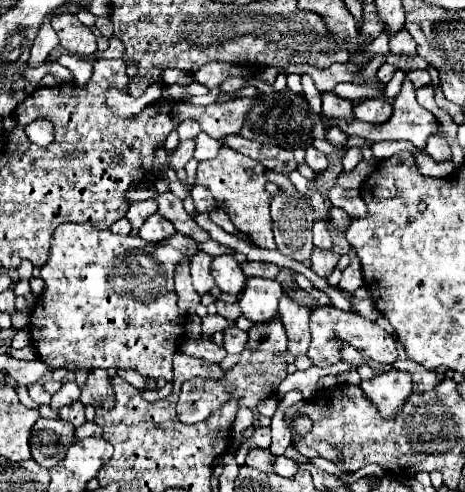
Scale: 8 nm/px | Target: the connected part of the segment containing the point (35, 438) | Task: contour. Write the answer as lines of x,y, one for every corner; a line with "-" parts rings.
39,418
31,428
31,454
43,468
53,468
63,460
67,448
75,442
73,424
61,418

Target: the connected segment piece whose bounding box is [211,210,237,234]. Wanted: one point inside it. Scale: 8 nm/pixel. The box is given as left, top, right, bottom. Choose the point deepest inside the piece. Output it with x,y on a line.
220,218

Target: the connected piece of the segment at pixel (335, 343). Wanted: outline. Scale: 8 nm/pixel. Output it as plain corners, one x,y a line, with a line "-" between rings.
317,308
311,314
311,334
313,334
313,340
311,340
307,356
311,358
313,366
327,368
327,366
339,362
343,344
353,344
353,348
363,352
365,358
381,362
381,364
393,364
397,360
395,340
383,328
379,328
375,322
369,322
369,320
361,318
359,314
341,312
335,308

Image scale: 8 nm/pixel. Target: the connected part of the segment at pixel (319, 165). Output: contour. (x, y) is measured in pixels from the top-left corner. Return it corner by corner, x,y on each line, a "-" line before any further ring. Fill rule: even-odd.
309,146
307,148
307,154
305,154
305,162
313,168
314,172
325,172
325,168
327,168
327,158
325,158
325,154
321,154
319,150
315,150
313,146

